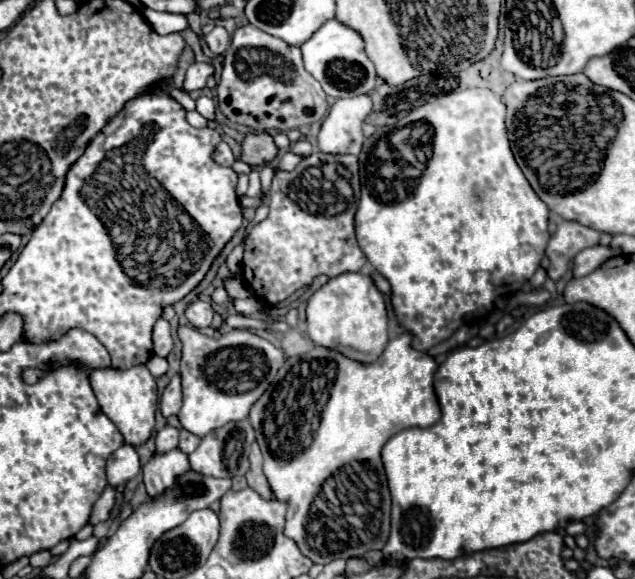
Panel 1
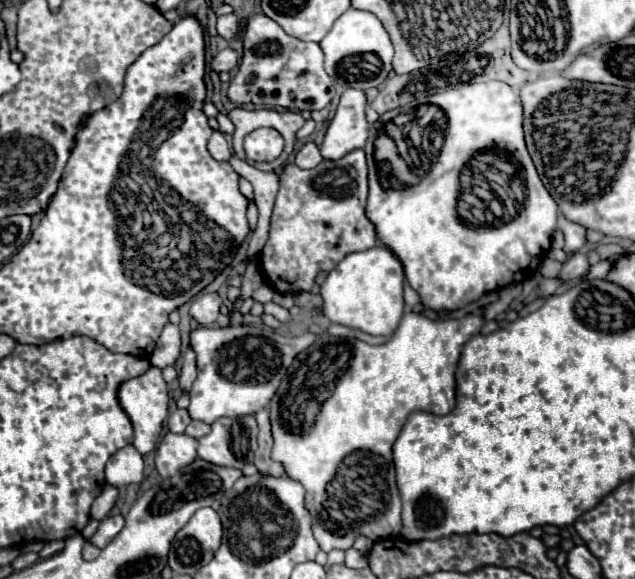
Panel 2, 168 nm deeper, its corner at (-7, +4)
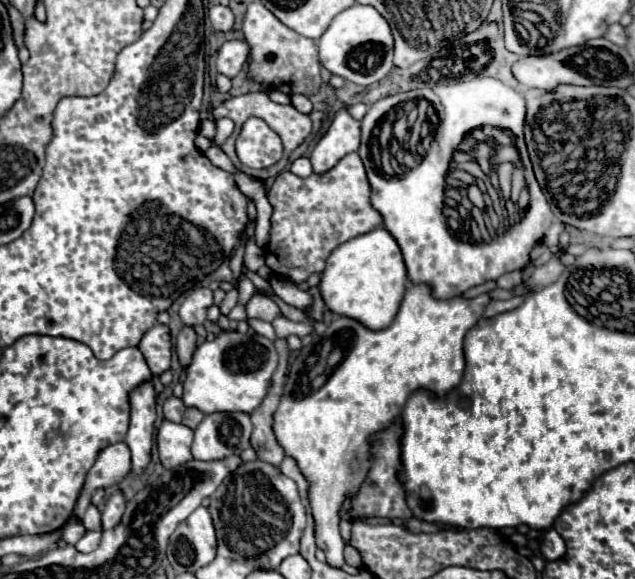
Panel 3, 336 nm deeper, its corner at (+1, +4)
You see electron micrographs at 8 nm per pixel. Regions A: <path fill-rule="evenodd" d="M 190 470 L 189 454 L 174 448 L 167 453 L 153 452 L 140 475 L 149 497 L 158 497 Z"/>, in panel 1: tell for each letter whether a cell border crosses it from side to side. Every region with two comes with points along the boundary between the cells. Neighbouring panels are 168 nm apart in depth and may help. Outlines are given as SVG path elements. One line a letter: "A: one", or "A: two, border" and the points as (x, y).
A: one

